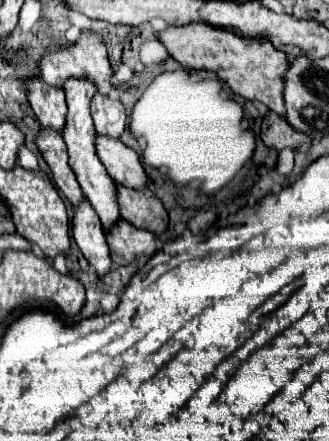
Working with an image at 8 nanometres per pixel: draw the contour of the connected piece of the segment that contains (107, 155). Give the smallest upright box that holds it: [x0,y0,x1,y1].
[95,135,147,189]

